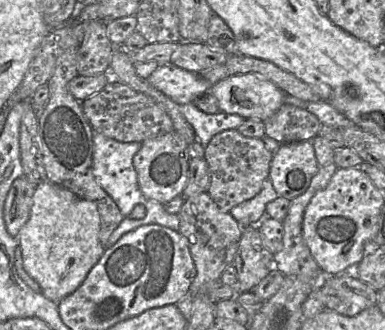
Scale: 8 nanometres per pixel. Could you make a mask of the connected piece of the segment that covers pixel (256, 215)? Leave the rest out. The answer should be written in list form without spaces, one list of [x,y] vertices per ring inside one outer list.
[[[268,176],[263,181],[260,191],[254,197],[234,206],[230,213],[241,227],[257,227],[258,223],[266,217],[265,209],[267,203],[278,196]]]

